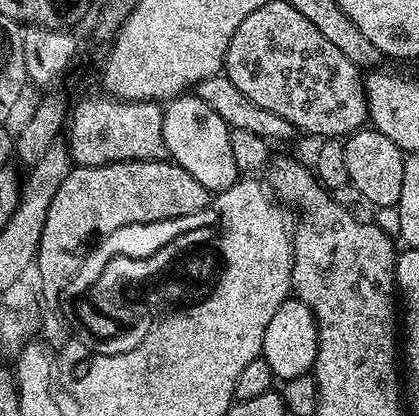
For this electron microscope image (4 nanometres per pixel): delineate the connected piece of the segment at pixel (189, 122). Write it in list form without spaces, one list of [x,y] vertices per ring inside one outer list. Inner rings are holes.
[[[196,95],[174,97],[164,106],[164,110],[163,143],[166,154],[176,161],[179,167],[183,167],[183,171],[191,171],[191,175],[195,175],[195,179],[199,179],[199,183],[203,183],[203,187],[207,187],[210,194],[216,195],[234,185],[239,180],[239,170],[235,155],[231,155],[229,125],[223,123],[223,119],[219,119],[219,115],[215,115],[215,111],[211,111],[211,107],[207,107],[207,103],[203,103],[203,99]]]

